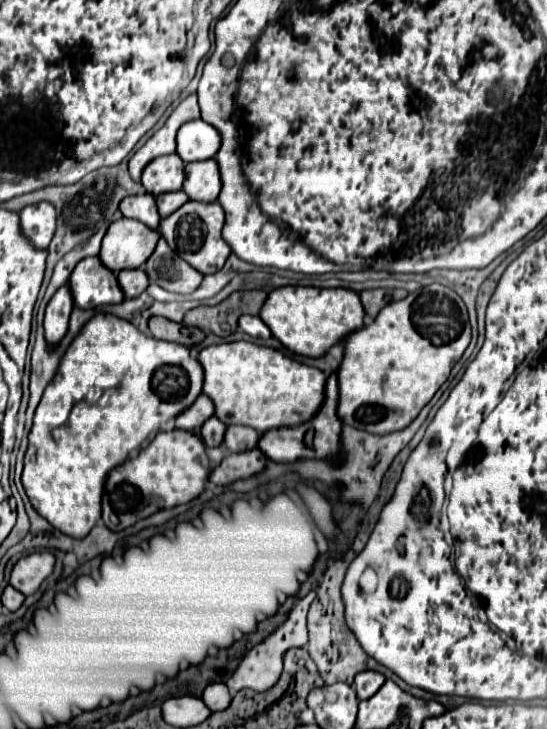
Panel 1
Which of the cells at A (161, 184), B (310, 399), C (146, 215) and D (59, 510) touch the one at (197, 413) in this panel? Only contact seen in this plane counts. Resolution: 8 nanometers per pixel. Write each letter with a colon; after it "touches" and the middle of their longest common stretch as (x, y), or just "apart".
A: apart
B: touches (211, 401)
C: apart
D: touches (188, 407)

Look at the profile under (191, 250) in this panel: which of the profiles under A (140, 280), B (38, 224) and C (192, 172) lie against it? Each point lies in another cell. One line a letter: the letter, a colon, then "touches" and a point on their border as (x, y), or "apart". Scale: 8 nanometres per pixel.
A: apart
B: apart
C: touches (202, 201)

